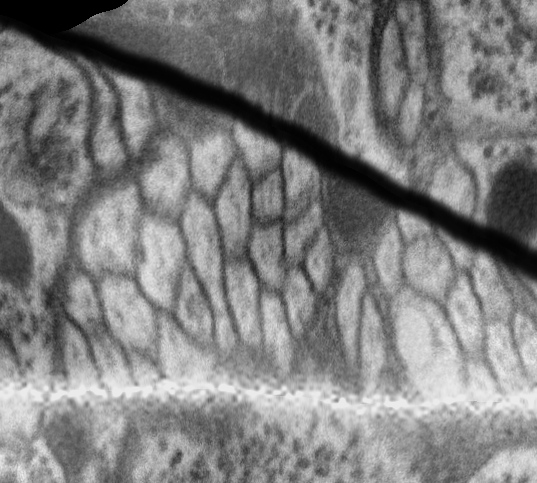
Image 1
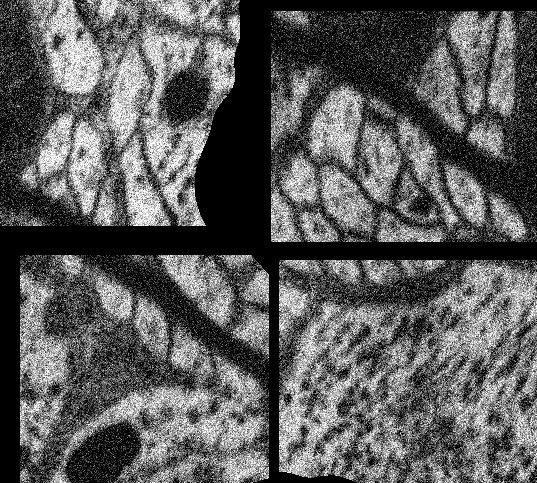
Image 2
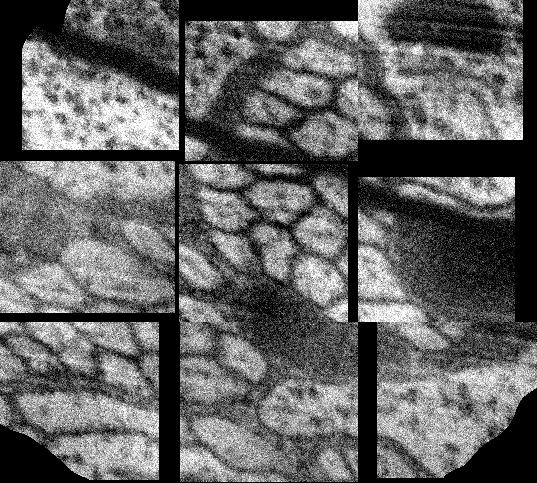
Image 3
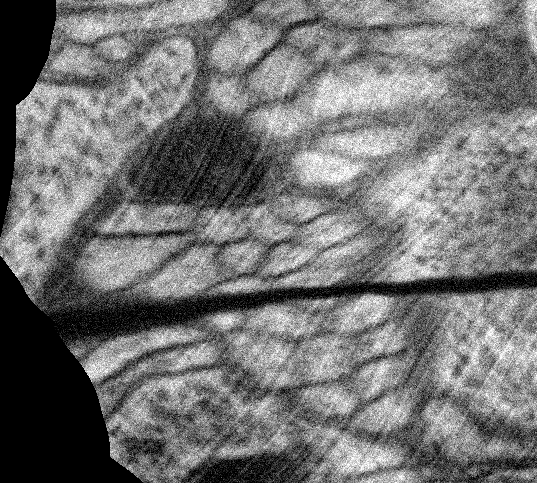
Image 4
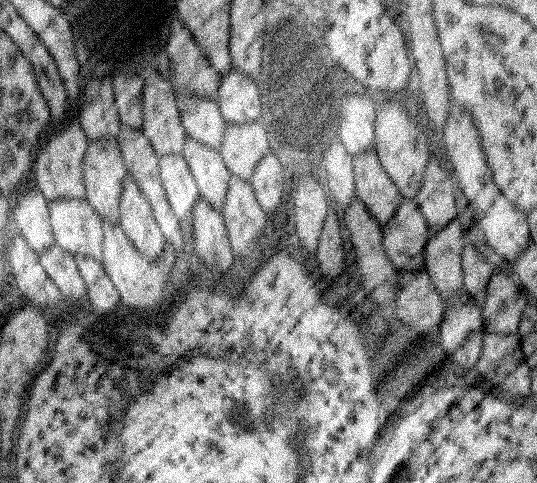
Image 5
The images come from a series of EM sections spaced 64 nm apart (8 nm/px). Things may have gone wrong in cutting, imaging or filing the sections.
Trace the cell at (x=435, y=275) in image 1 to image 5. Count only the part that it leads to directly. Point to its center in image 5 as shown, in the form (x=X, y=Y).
(x=372, y=186)

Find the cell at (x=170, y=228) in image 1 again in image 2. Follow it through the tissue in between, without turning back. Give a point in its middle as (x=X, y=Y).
(x=380, y=161)

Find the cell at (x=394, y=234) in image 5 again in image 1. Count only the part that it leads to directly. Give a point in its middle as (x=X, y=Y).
(x=463, y=306)

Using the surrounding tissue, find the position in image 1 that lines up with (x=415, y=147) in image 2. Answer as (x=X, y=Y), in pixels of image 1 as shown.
(x=198, y=230)

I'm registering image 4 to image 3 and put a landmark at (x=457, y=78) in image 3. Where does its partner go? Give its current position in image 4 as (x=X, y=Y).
(x=219, y=434)

